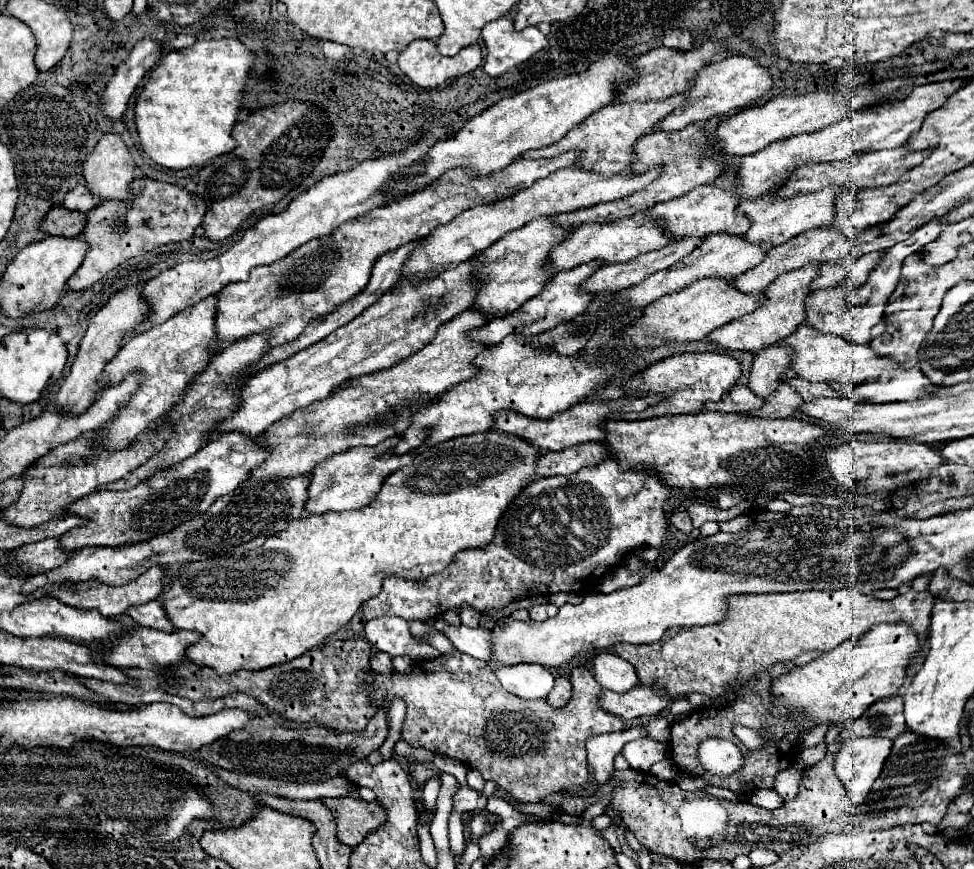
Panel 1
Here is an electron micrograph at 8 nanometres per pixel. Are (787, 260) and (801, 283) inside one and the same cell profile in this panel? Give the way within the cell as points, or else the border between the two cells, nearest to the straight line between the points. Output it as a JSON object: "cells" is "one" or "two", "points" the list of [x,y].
{"cells":"two","points":[[762,293],[765,288],[774,284],[775,280],[779,279],[779,276],[799,268],[804,268],[807,264],[822,263]]}

